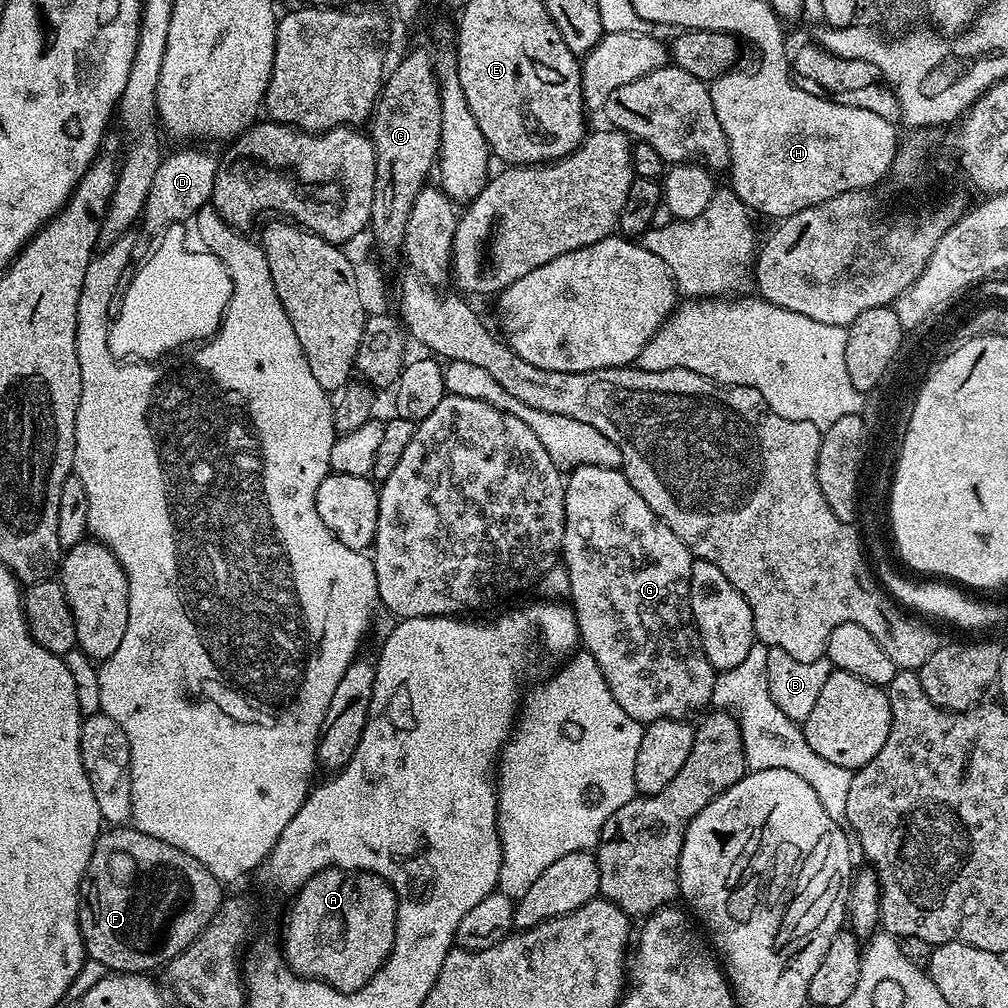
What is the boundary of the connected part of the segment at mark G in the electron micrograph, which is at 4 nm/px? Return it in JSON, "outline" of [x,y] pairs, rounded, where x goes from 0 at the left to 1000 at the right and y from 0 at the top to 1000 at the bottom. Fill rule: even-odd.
{"outline":[[[578,460],[566,465],[563,469],[560,482],[560,542],[558,545],[558,563],[563,566],[565,573],[565,602],[571,608],[571,620],[575,625],[575,639],[578,646],[583,647],[593,657],[601,677],[605,681],[605,688],[609,688],[609,696],[625,708],[634,718],[640,720],[647,718],[650,714],[674,714],[686,711],[686,706],[693,704],[697,698],[701,699],[706,693],[708,677],[712,667],[706,662],[705,657],[700,653],[700,645],[694,636],[694,627],[687,616],[687,602],[685,601],[685,565],[688,553],[687,547],[679,541],[677,534],[641,502],[637,490],[625,482],[623,475],[619,473],[615,464],[602,464],[601,462],[585,462]]]}

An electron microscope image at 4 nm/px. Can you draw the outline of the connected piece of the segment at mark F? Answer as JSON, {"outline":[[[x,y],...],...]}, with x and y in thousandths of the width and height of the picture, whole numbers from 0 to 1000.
{"outline":[[[111,819],[100,824],[93,839],[93,847],[89,847],[89,855],[85,859],[83,874],[79,876],[79,902],[77,911],[79,912],[79,926],[83,932],[83,943],[86,951],[96,951],[102,958],[107,960],[108,965],[122,966],[133,964],[136,966],[147,966],[156,960],[162,961],[167,953],[172,952],[177,946],[181,946],[208,919],[212,907],[216,907],[216,899],[222,894],[224,888],[223,878],[196,851],[188,851],[185,843],[177,843],[177,839],[169,839],[169,835],[161,835],[157,831],[149,831],[149,827],[141,827],[138,823],[130,819]]]}

